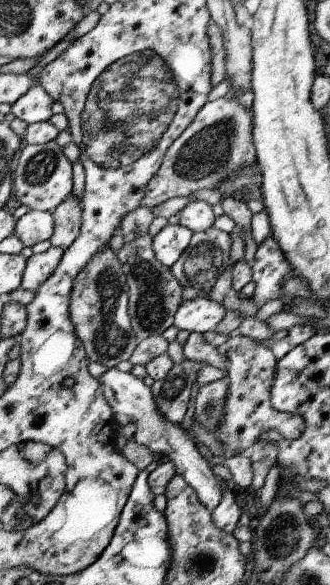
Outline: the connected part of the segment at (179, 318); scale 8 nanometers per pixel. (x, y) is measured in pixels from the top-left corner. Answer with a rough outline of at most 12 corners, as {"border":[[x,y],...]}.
{"border":[[209,298],[183,301],[174,316],[180,331],[217,328],[226,308]]}

